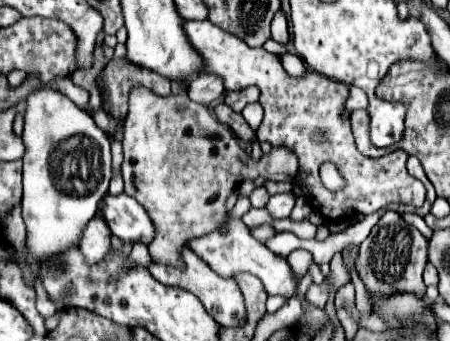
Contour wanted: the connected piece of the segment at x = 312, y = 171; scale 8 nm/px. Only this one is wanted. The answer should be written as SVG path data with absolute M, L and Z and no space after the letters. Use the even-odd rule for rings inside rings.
M184 21L184 33L190 45L202 55L202 71L218 75L228 91L240 91L248 85L260 87L260 105L264 107L264 121L256 131L258 141L268 141L270 145L290 147L300 161L300 171L304 173L310 205L328 221L350 217L352 213L374 213L388 203L408 203L420 207L426 197L424 185L410 177L406 171L406 151L394 151L394 157L370 159L364 157L354 143L350 121L340 117L344 111L344 101L348 97L348 85L324 77L316 71L306 71L302 77L290 77L280 59L266 49L248 47L238 35L224 31L222 27L204 21ZM324 161L338 165L346 187L340 191L328 191L318 177L318 167Z

